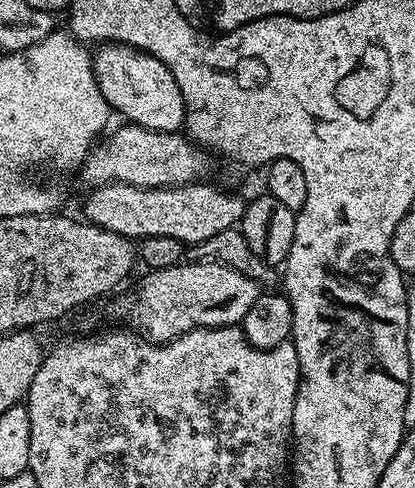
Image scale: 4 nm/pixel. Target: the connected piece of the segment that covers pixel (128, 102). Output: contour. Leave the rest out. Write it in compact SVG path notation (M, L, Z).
M104 43L99 48L97 53L91 54L92 70L109 110L116 112L117 109L124 116L125 122L140 125L143 129L153 129L159 133L180 133L184 129L184 100L182 91L178 91L178 83L174 75L170 75L166 63L140 49L132 49L129 45Z

